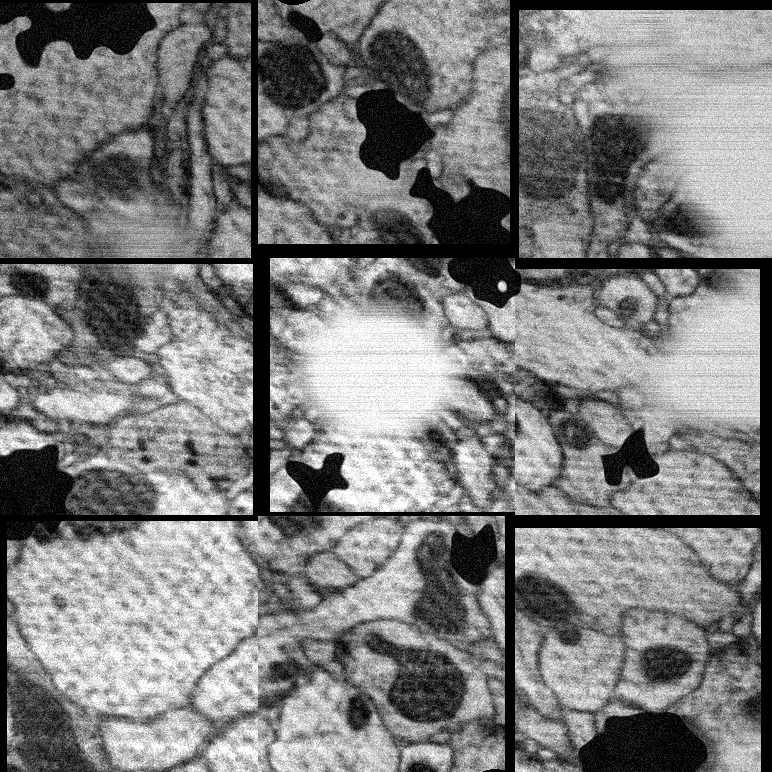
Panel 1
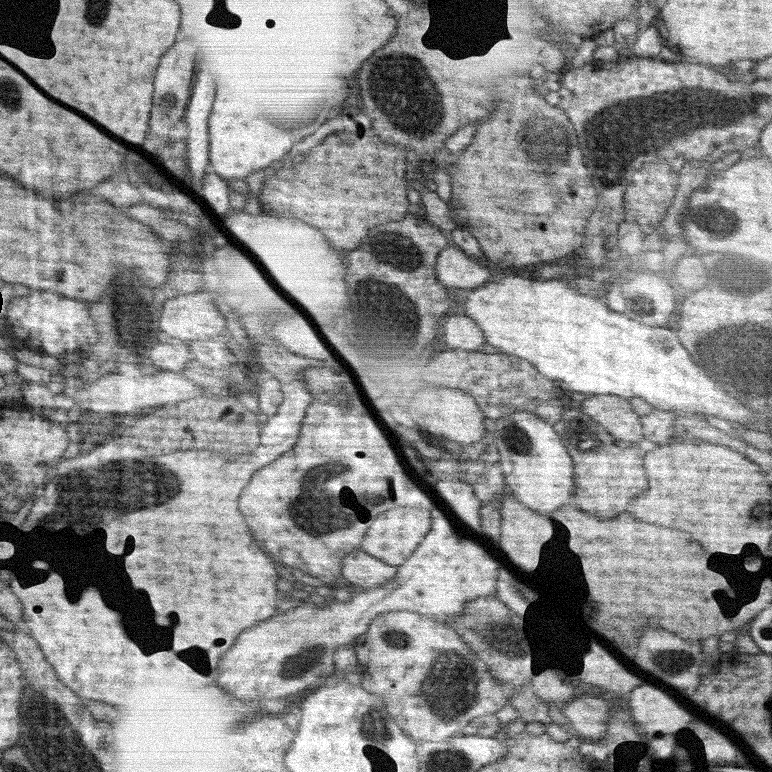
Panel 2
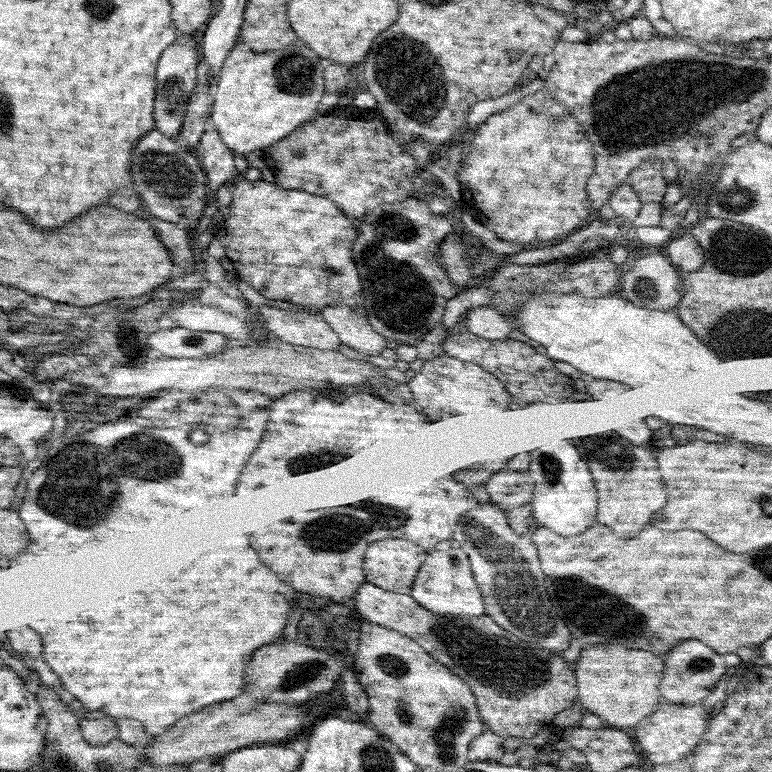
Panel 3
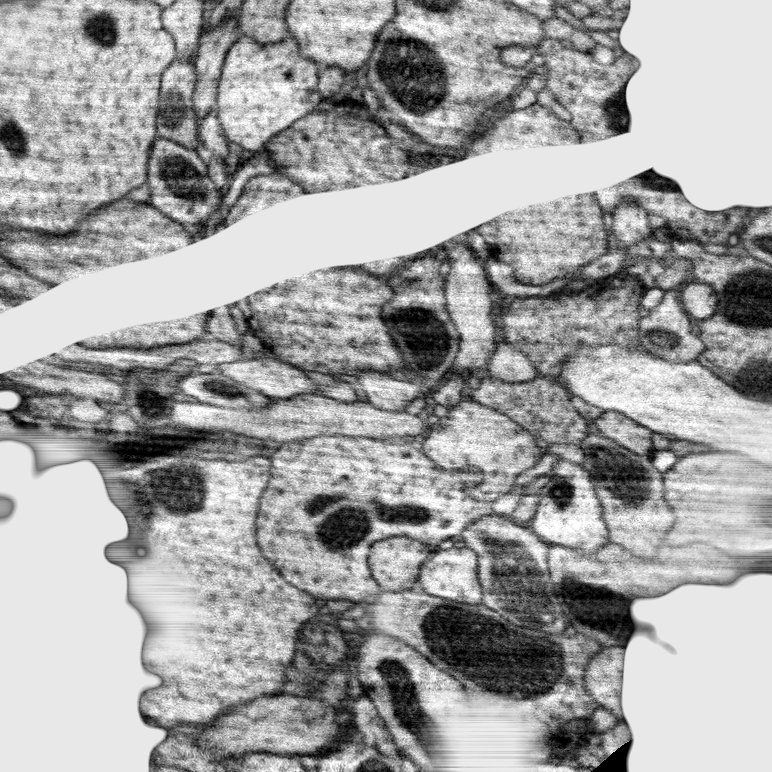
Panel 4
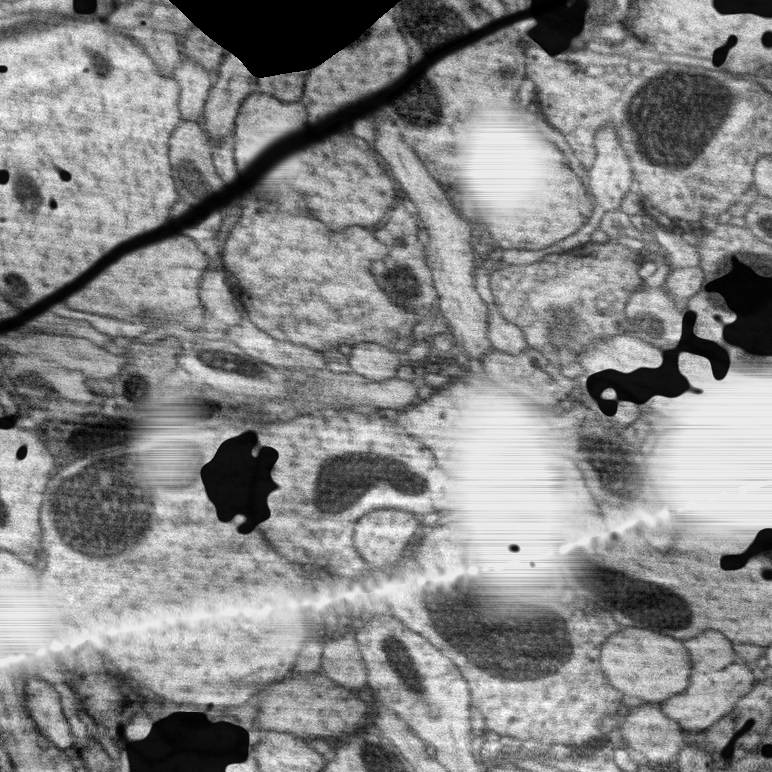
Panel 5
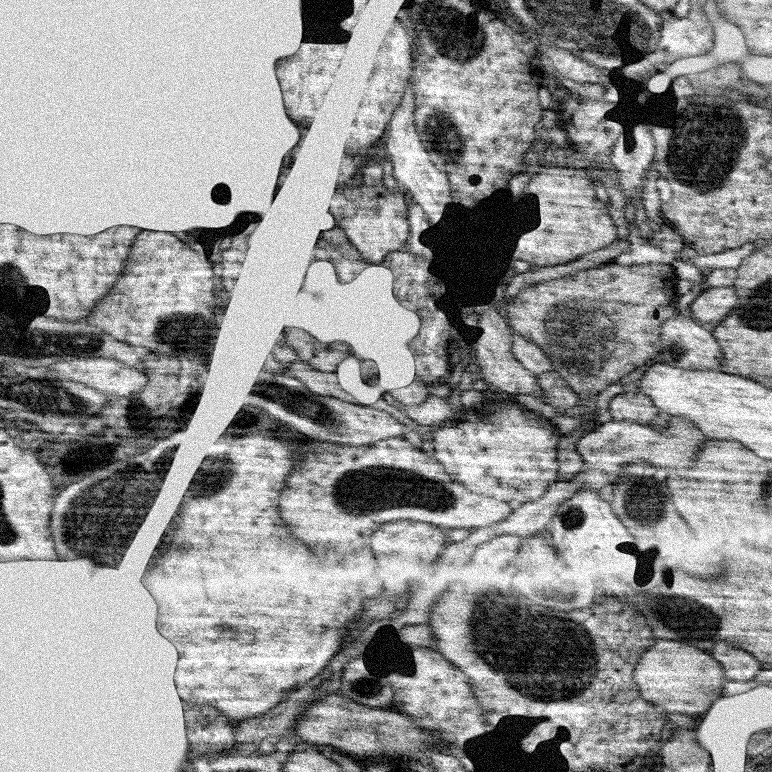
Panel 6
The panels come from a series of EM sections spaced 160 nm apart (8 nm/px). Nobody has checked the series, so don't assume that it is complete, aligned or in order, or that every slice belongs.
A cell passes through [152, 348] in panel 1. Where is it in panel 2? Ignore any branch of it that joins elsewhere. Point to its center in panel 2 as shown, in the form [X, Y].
[192, 317]

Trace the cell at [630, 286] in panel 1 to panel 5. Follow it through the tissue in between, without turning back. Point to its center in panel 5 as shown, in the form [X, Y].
[652, 312]

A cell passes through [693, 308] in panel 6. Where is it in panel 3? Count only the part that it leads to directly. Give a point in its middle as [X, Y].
[684, 252]

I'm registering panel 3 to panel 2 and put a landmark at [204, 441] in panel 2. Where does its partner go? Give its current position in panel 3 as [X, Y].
[192, 423]

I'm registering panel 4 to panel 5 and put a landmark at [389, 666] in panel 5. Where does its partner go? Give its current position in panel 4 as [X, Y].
[389, 691]

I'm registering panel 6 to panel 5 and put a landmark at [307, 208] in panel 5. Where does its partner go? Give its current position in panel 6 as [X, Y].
[340, 242]

